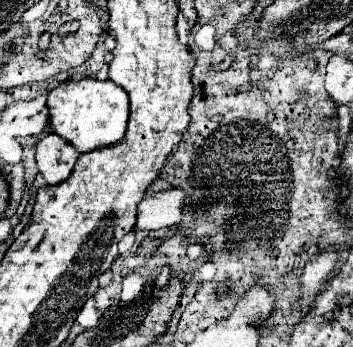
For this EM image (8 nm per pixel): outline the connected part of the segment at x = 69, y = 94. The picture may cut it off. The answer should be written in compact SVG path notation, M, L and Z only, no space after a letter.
M83 78L59 82L59 86L49 90L47 110L49 128L63 140L69 140L77 152L89 152L99 146L111 146L123 138L129 116L129 98L127 92L111 80L101 82L97 78Z

